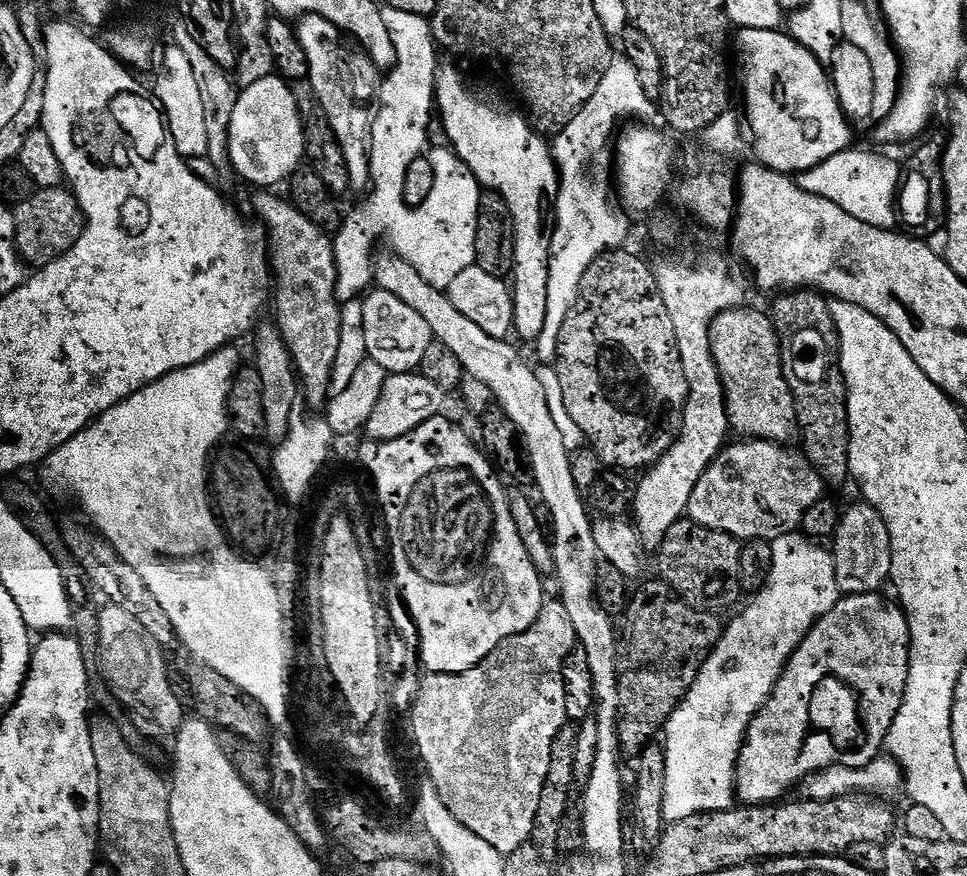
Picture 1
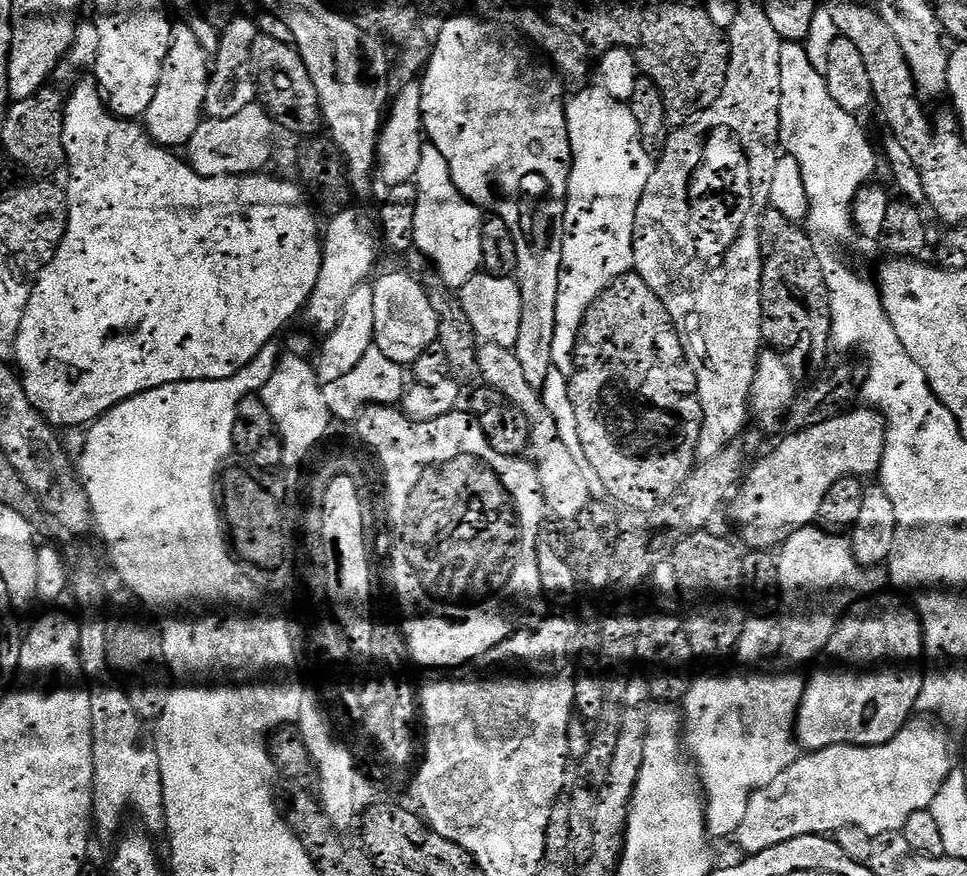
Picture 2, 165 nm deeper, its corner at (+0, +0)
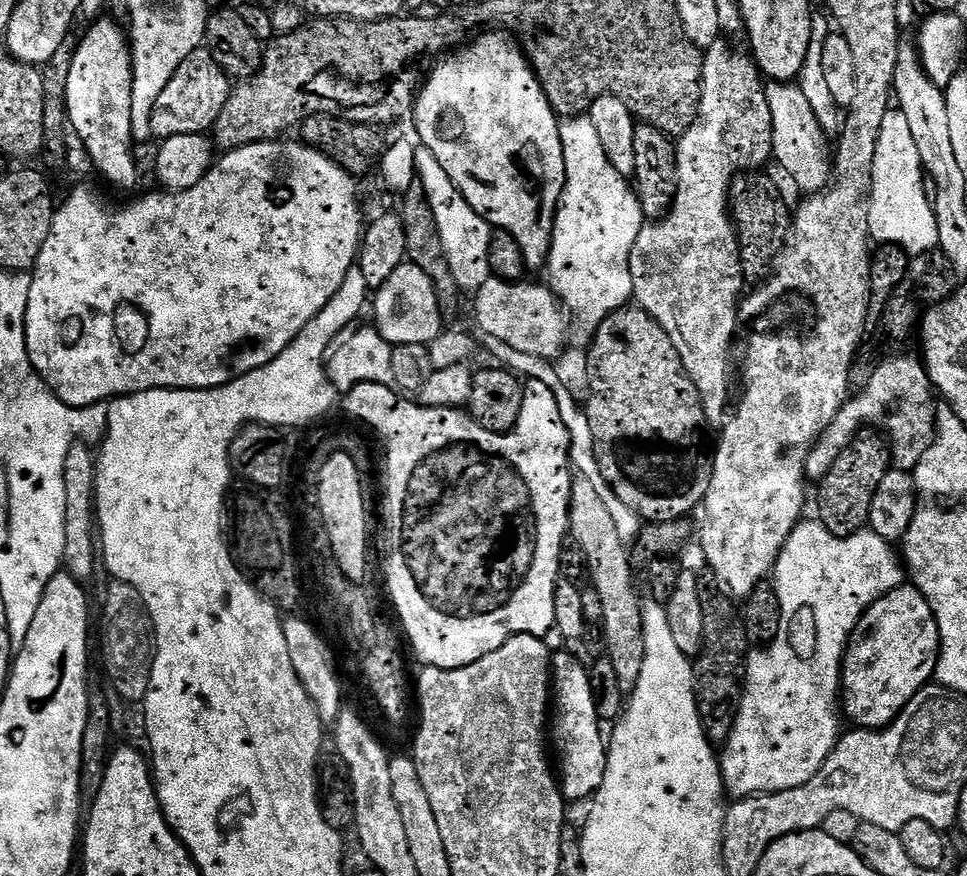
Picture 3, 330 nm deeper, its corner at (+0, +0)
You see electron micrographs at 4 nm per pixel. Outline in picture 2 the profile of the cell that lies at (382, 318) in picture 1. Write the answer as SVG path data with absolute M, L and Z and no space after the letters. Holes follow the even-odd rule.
M388 272L372 284L374 290L374 347L386 358L403 366L411 366L423 352L429 351L438 340L438 316L423 283L404 272Z

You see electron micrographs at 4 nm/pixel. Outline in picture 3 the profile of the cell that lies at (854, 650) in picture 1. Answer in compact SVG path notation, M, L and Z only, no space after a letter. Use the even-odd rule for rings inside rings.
M901 583L900 587L887 592L864 611L848 638L842 669L843 715L847 719L849 716L856 728L887 728L910 702L910 698L914 698L914 694L918 694L918 690L922 690L935 677L939 660L940 635L934 610L930 610L930 602L926 602L924 595L911 583Z

